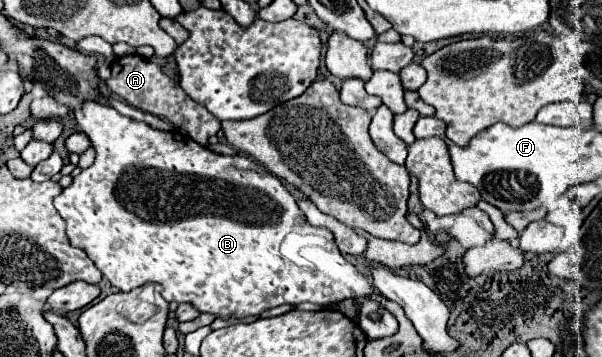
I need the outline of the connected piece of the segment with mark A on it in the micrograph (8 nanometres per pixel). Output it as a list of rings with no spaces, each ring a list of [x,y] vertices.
[[[140,55],[118,57],[112,63],[112,77],[106,81],[106,85],[132,107],[152,113],[156,117],[164,117],[170,123],[174,123],[176,127],[184,129],[188,133],[188,137],[194,139],[196,143],[200,143],[202,147],[208,147],[208,139],[212,135],[216,135],[220,129],[220,121],[214,119],[202,105],[192,101],[182,91],[182,87],[178,85],[178,81],[174,77],[170,77],[160,65],[154,65]]]

